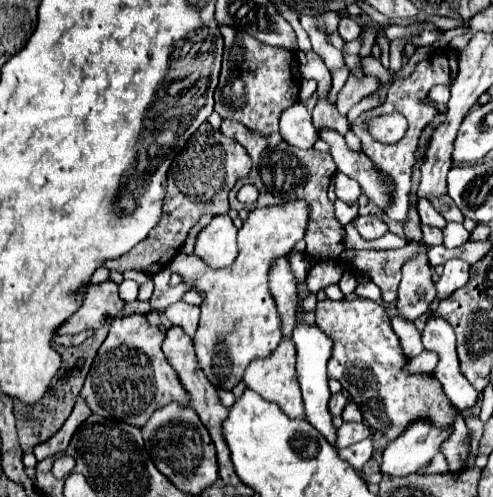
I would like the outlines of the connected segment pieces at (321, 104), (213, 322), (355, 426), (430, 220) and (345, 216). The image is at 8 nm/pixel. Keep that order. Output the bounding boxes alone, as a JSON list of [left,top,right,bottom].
[[312,98,350,134],[168,200,310,390],[336,422,370,448],[418,200,446,228],[334,200,358,228]]

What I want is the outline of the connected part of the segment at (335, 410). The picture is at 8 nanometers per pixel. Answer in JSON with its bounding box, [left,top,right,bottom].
[328,392,348,416]

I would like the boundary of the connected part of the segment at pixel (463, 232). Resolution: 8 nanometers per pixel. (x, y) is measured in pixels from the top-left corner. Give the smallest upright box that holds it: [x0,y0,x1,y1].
[444,222,470,250]

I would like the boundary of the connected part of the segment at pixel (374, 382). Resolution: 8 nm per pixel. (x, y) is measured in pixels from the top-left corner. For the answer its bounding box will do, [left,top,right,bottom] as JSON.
[316,298,458,442]

